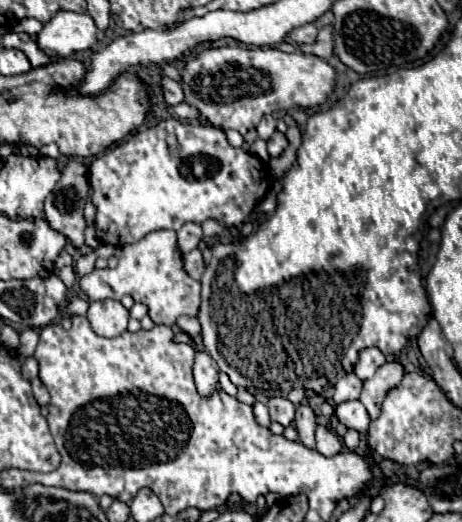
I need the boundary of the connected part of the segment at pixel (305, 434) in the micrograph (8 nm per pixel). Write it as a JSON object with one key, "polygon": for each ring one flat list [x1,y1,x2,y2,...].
{"polygon":[[297,405,295,425,297,425,299,441,301,441,305,447,315,449,315,429,317,429,317,417,315,417,313,409,311,409,311,407,303,407,303,405]]}

